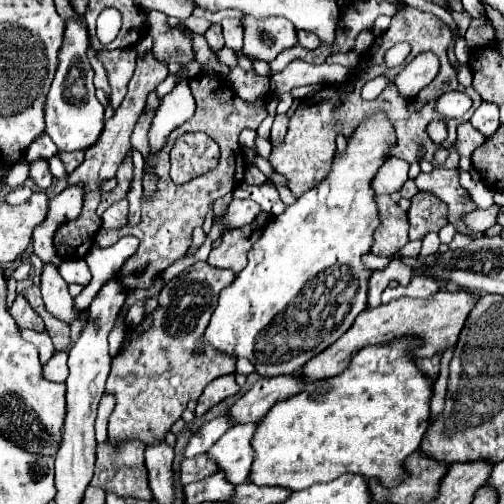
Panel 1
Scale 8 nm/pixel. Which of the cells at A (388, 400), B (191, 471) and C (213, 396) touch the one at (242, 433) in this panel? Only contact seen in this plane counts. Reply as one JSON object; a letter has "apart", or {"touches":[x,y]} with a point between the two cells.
{"A":{"touches":[254,451]},"B":{"touches":[212,460]},"C":"apart"}

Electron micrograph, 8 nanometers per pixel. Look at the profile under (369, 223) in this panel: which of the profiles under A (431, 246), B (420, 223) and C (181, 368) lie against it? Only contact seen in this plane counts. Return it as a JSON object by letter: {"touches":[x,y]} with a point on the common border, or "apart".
{"A":"apart","B":"apart","C":{"touches":[217,303]}}

